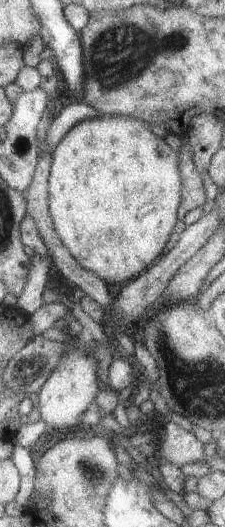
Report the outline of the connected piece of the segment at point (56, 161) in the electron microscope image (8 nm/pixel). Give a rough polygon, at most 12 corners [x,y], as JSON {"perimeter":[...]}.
{"perimeter":[[125,114],[51,156],[49,211],[109,286],[151,267],[179,219],[177,155]]}

